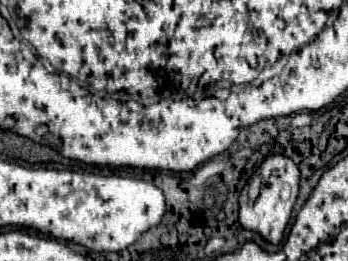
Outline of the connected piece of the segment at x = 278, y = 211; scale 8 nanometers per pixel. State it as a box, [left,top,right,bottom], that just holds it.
[239,154,301,244]

